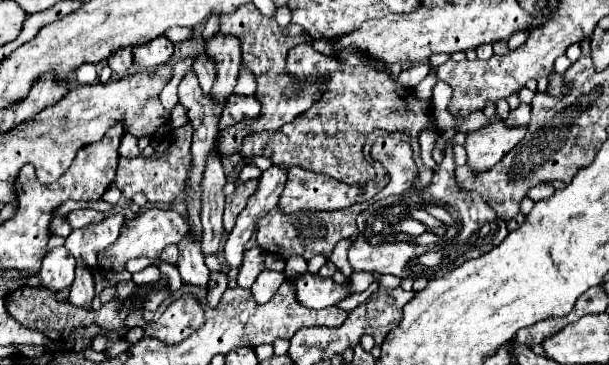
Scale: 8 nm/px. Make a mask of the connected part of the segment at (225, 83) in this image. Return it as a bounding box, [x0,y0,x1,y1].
[205,33,241,105]

